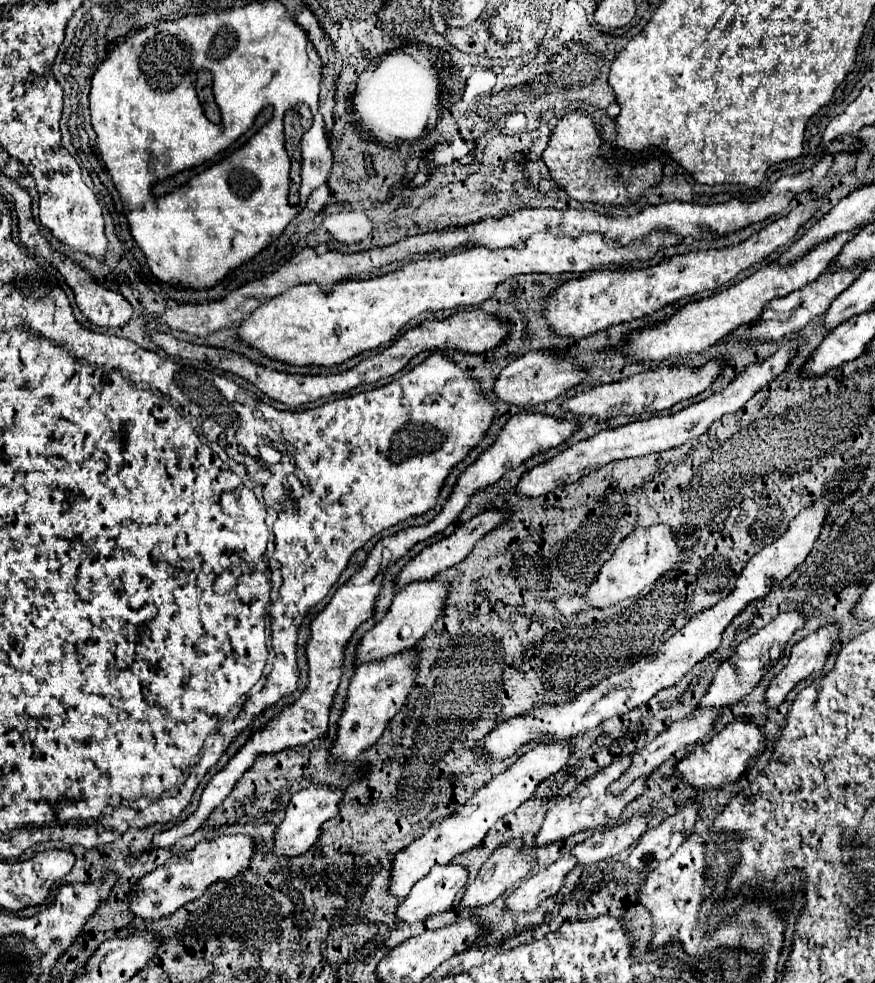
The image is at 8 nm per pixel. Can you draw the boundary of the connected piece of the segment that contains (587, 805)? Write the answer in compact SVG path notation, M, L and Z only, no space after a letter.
M624 756L620 760L616 760L616 764L610 764L608 768L600 770L596 776L592 776L590 780L584 780L584 784L580 784L576 790L572 790L560 804L552 806L544 818L544 824L536 836L536 846L546 846L546 844L552 844L552 842L558 842L558 840L564 840L564 838L570 838L572 834L578 834L578 832L584 832L588 828L598 828L598 826L610 826L614 824L624 806L628 802L632 802L638 794L644 792L644 786L646 786L646 778L644 780L636 780L636 784L632 788L626 788L624 792L620 792L618 796L612 796L608 792L608 784L612 780L616 780L620 776L620 772L624 772L624 768L628 768L628 760L630 756Z

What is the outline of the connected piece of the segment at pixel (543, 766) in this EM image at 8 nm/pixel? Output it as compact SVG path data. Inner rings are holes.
M560 744L534 746L526 754L522 754L514 766L510 766L506 772L498 774L486 786L482 786L470 800L466 800L466 804L458 806L452 814L438 818L426 834L422 834L420 838L410 842L404 850L400 850L398 854L392 856L392 872L390 872L390 886L388 886L390 896L394 896L398 900L406 900L412 886L416 884L416 880L424 878L432 870L432 866L436 866L436 864L446 866L452 862L454 856L478 846L482 842L482 838L486 836L486 832L504 814L512 812L524 800L528 800L528 796L532 796L532 792L536 790L536 784L540 784L540 780L546 780L548 776L552 776L560 768L564 768L568 754L570 754L570 746L560 746Z

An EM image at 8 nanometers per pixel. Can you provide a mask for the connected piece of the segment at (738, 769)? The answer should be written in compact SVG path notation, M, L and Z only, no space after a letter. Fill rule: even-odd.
M740 718L732 724L728 724L722 732L714 734L712 740L706 744L696 746L684 760L676 764L676 778L692 786L696 790L708 790L708 788L724 788L726 784L736 782L746 770L750 770L756 764L756 758L764 752L764 736L760 730L750 724L748 720Z

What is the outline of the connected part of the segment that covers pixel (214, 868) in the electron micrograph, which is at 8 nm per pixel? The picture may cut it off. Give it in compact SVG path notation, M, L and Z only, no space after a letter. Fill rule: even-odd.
M242 834L220 836L220 838L198 842L192 850L174 854L172 858L168 858L166 864L158 866L150 874L136 880L136 884L132 886L132 892L130 892L128 910L134 914L134 918L138 918L142 922L160 920L160 918L174 914L186 902L202 896L202 892L216 880L230 880L240 870L244 870L248 864L248 858L252 854L252 848L254 848L254 842Z

